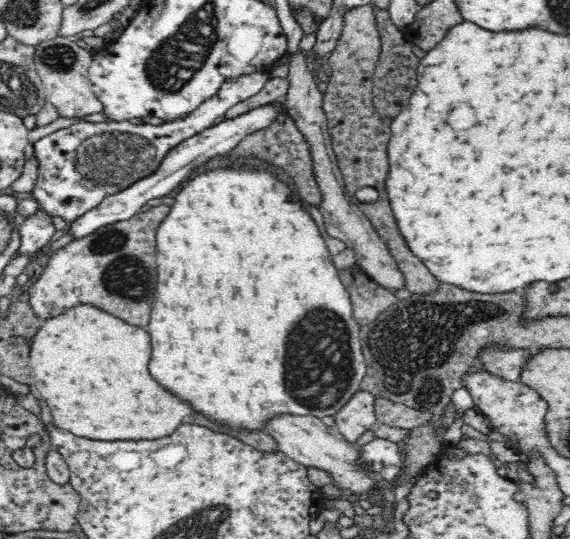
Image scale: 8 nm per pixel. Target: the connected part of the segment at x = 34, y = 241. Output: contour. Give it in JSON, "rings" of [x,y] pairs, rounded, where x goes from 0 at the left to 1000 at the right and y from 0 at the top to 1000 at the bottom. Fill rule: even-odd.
{"rings":[[[70,388],[42,408],[32,423],[39,445],[32,468],[60,473],[65,464],[81,456],[91,445],[91,438],[98,434],[100,427],[91,403],[91,399]]]}

